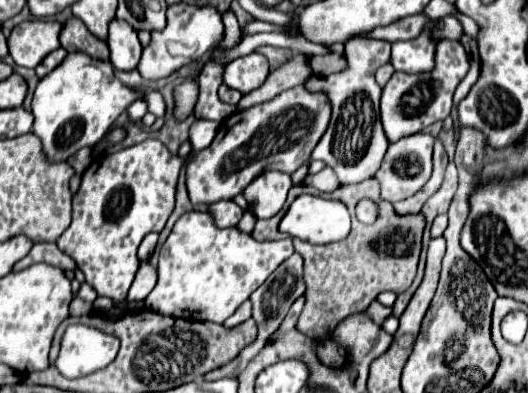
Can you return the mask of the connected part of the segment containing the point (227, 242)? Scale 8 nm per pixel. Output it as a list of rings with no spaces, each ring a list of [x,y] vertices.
[[[189,211],[177,219],[159,251],[157,285],[147,295],[145,307],[165,317],[225,323],[291,253],[291,239],[255,241],[237,227],[217,227],[207,211]]]

